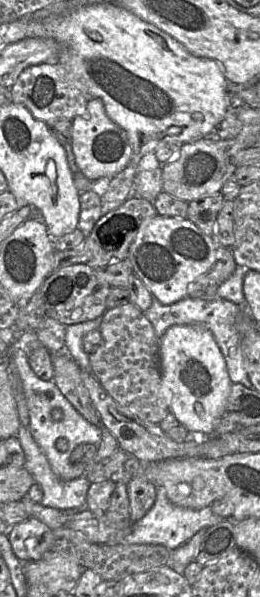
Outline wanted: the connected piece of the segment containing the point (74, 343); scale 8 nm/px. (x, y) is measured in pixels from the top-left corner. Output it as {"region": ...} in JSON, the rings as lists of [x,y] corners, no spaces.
{"region":[[[101,317],[86,322],[66,326],[65,351],[78,364],[80,369],[93,375],[91,371],[89,354],[83,349],[83,338],[92,330],[98,330],[101,324]]]}

